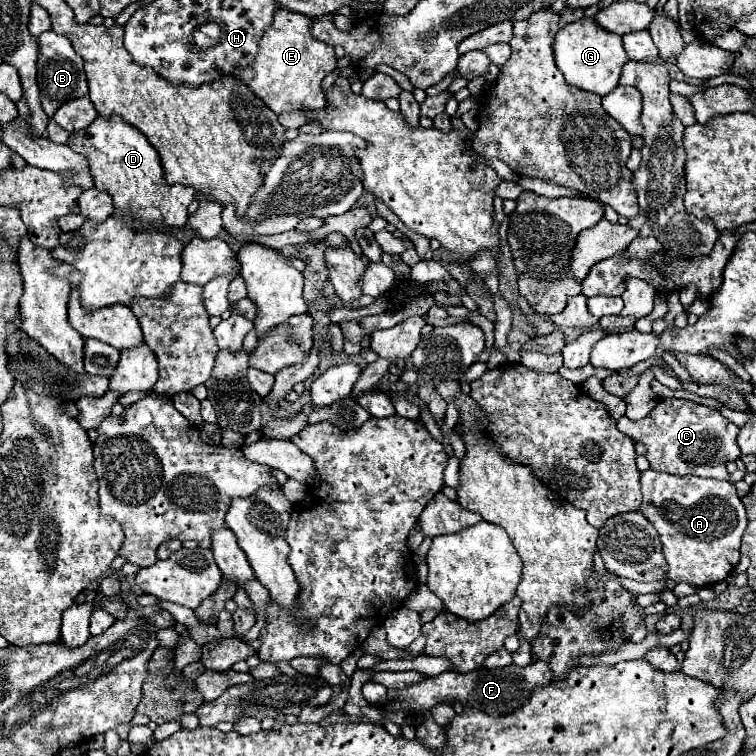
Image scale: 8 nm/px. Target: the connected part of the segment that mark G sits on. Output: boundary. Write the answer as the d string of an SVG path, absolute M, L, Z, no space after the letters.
M582 17L576 23L570 23L568 27L560 29L558 35L554 37L552 43L552 51L554 51L554 61L558 65L558 69L564 73L564 77L568 79L568 83L596 93L596 95L606 95L610 93L620 79L620 71L624 61L628 61L626 49L622 45L622 35L604 31L594 19L590 17Z

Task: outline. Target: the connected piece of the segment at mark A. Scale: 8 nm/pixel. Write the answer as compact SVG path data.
M644 471L640 477L644 503L640 511L656 527L664 557L668 561L668 577L676 583L684 581L694 587L724 581L740 561L740 539L746 531L746 509L732 483L718 479L702 479L694 475L670 475Z

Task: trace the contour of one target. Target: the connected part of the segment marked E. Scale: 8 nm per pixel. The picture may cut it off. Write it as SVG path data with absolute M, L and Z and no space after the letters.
M280 7L274 15L272 27L262 35L258 43L258 53L250 67L244 67L236 73L276 115L310 109L324 109L326 97L320 87L322 79L336 69L334 47L326 45L312 37L310 33L312 19Z

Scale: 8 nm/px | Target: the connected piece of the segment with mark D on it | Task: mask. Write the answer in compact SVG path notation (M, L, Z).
M110 115L108 119L96 117L86 129L70 135L68 147L86 159L94 187L110 193L116 209L122 209L144 223L164 223L170 227L186 225L188 205L192 203L196 189L168 185L158 151L120 115Z

